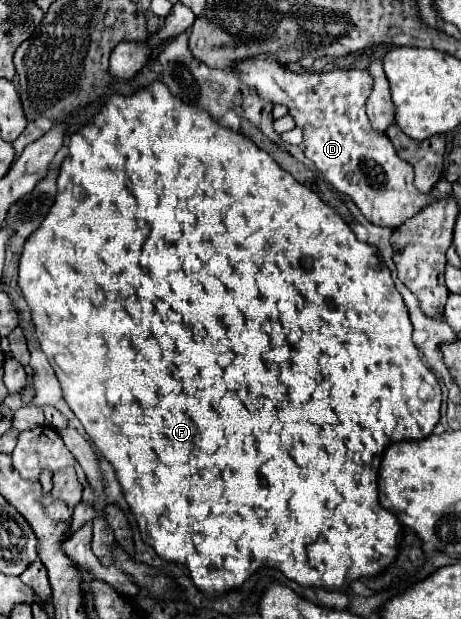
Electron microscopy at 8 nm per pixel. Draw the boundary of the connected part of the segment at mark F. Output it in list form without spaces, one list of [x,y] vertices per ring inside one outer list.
[[[154,83],[146,89],[140,89],[138,93],[124,97],[124,95],[112,95],[108,103],[96,113],[94,121],[88,125],[78,127],[76,133],[70,135],[70,155],[64,159],[60,167],[60,177],[58,177],[58,197],[56,203],[52,205],[50,213],[42,221],[40,229],[30,235],[30,239],[24,245],[22,257],[20,257],[20,289],[32,309],[34,325],[36,325],[36,337],[40,341],[42,351],[48,357],[48,363],[52,365],[68,407],[74,411],[74,415],[80,419],[84,425],[84,431],[90,435],[94,447],[102,453],[102,457],[114,467],[116,479],[122,487],[124,499],[130,507],[130,511],[136,517],[142,541],[150,545],[160,559],[170,561],[170,563],[184,563],[190,571],[192,583],[208,597],[216,599],[232,589],[242,587],[242,583],[254,575],[262,565],[280,569],[288,579],[296,581],[302,587],[312,587],[312,589],[348,589],[352,581],[360,577],[376,577],[380,575],[388,565],[392,565],[398,557],[398,535],[400,535],[400,521],[396,515],[392,515],[388,509],[384,509],[378,503],[378,469],[382,461],[382,453],[386,447],[398,441],[420,441],[426,439],[434,427],[440,421],[440,403],[442,403],[442,393],[440,385],[434,377],[434,373],[422,363],[418,349],[412,343],[412,323],[408,319],[408,309],[404,305],[402,295],[396,291],[394,281],[390,277],[390,271],[386,265],[382,265],[376,247],[362,243],[356,239],[354,231],[346,225],[346,221],[322,199],[310,191],[308,187],[300,185],[288,171],[284,171],[266,151],[258,149],[246,135],[234,133],[220,123],[216,123],[208,113],[190,107],[176,99],[164,83]]]

